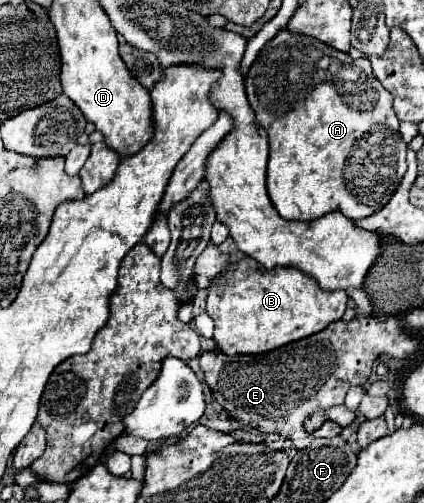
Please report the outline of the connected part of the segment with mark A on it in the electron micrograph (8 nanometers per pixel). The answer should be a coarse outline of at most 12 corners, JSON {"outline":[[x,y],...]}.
{"outline":[[284,29],[246,77],[280,217],[362,219],[406,173],[366,57]]}

